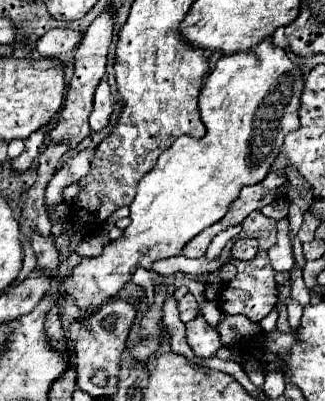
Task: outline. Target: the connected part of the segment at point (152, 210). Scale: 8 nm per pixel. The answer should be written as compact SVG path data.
M265 37L255 49L247 53L223 55L215 63L199 93L199 113L207 127L207 135L203 139L191 139L183 135L167 151L163 151L157 165L137 185L137 195L129 205L131 225L125 229L125 235L105 245L99 257L83 259L63 279L65 297L61 301L71 301L81 309L77 319L85 319L85 315L95 311L97 305L109 297L115 297L137 267L151 269L153 261L179 255L187 241L191 241L209 225L217 223L227 213L227 207L237 199L245 185L259 183L271 171L271 163L275 161L285 135L299 129L299 99L303 83L305 77L301 67L289 59L285 49L273 45L273 37Z

